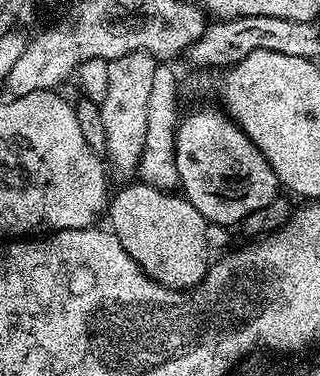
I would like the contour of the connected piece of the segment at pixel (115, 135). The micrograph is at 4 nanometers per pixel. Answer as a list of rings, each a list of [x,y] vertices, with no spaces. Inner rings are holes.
[[[126,53],[107,62],[109,83],[105,99],[99,105],[101,120],[105,122],[107,140],[106,160],[119,173],[134,174],[139,168],[141,151],[145,149],[145,126],[149,112],[149,94],[153,84],[156,58],[147,53]],[[112,165],[112,166],[111,166]]]

